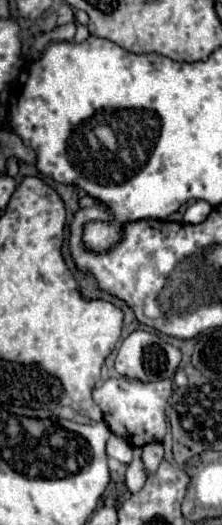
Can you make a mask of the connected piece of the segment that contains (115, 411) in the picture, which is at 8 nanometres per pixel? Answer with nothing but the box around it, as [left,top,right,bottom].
[93,377,173,447]

